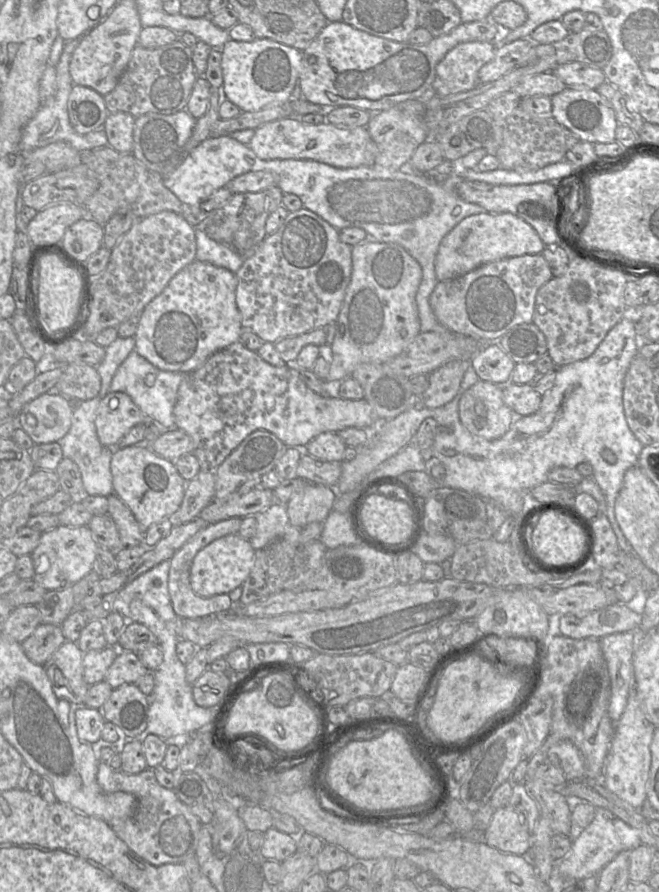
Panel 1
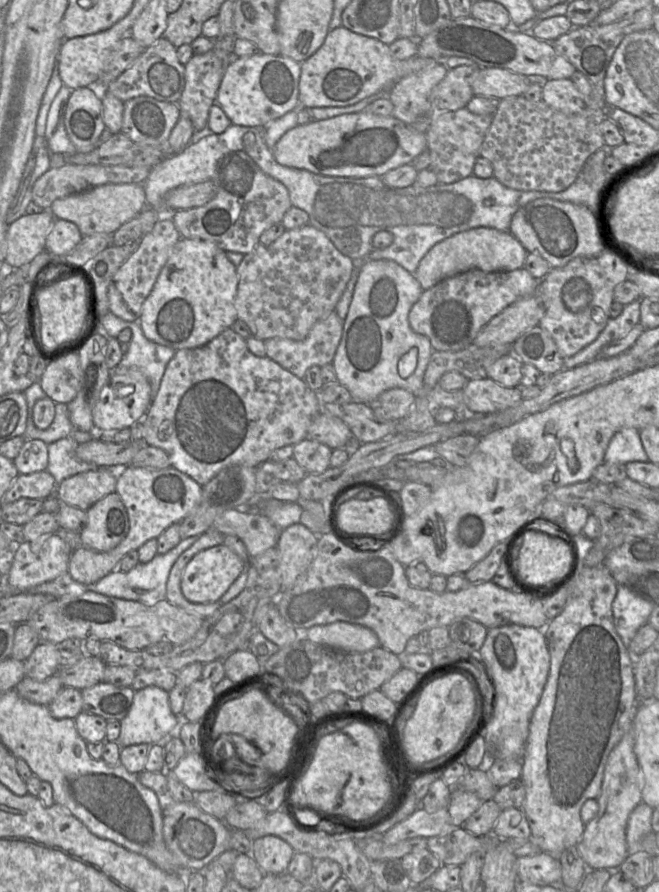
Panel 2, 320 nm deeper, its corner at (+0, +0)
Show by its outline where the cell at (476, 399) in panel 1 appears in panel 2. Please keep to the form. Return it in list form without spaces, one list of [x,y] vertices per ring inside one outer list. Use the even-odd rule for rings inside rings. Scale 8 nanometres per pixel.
[[[365,259],[347,316],[344,319],[341,340],[332,362],[337,381],[349,390],[352,402],[369,404],[386,390],[402,388],[413,393],[415,397],[424,397],[430,403],[455,410],[458,417],[466,415],[463,390],[446,391],[438,386],[427,390],[424,386],[424,373],[433,353],[433,347],[427,336],[418,334],[411,328],[408,319],[412,306],[419,300],[423,291],[414,273],[409,272],[397,262],[389,259]]]

